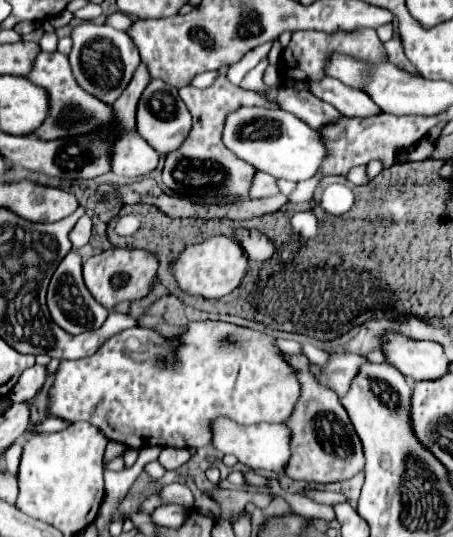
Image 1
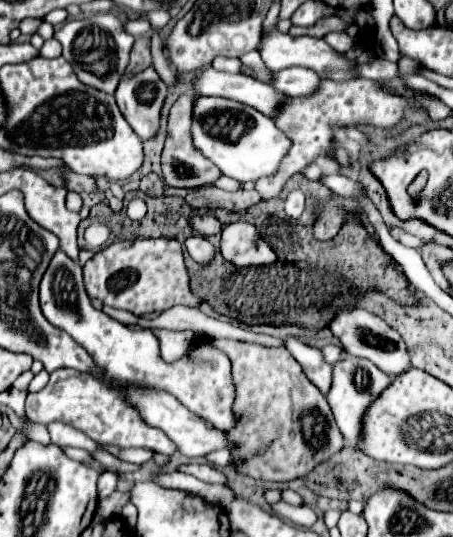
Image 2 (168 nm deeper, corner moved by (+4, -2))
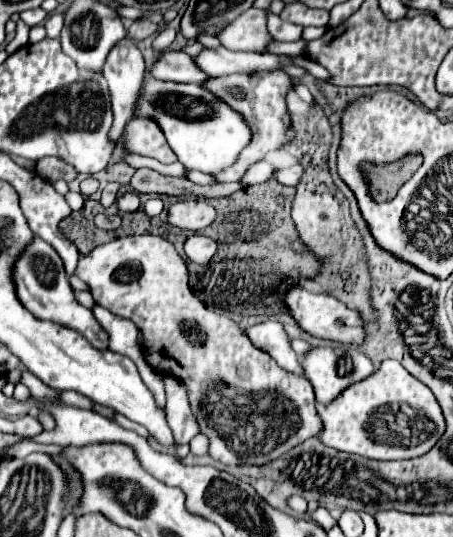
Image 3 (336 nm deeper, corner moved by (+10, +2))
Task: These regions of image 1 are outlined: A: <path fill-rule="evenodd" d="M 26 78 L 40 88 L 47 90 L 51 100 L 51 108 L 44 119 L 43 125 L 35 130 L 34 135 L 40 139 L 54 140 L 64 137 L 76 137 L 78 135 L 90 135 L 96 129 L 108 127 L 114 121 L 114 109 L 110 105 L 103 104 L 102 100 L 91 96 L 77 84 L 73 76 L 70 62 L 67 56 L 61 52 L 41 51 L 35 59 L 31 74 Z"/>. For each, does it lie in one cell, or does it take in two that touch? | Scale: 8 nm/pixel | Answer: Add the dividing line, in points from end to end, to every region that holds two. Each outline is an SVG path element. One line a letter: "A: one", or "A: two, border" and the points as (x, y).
A: one

